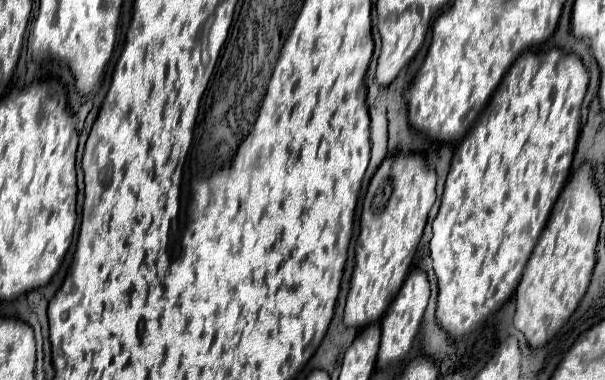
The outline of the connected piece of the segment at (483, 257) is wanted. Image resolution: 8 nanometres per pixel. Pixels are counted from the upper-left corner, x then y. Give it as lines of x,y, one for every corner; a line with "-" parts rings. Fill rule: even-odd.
532,51
522,53
502,77
490,103
474,123
472,135
476,153
464,153
464,157
462,153
456,153
446,179
440,211
432,223
434,235
430,241
430,257
438,279
436,319
450,337
460,339
468,335
482,319
498,311
518,287
524,265
568,179
580,133
580,105
586,95
586,87
588,69
582,65
578,55
564,55
562,51
546,57
-
546,59
550,61
550,67
544,67

